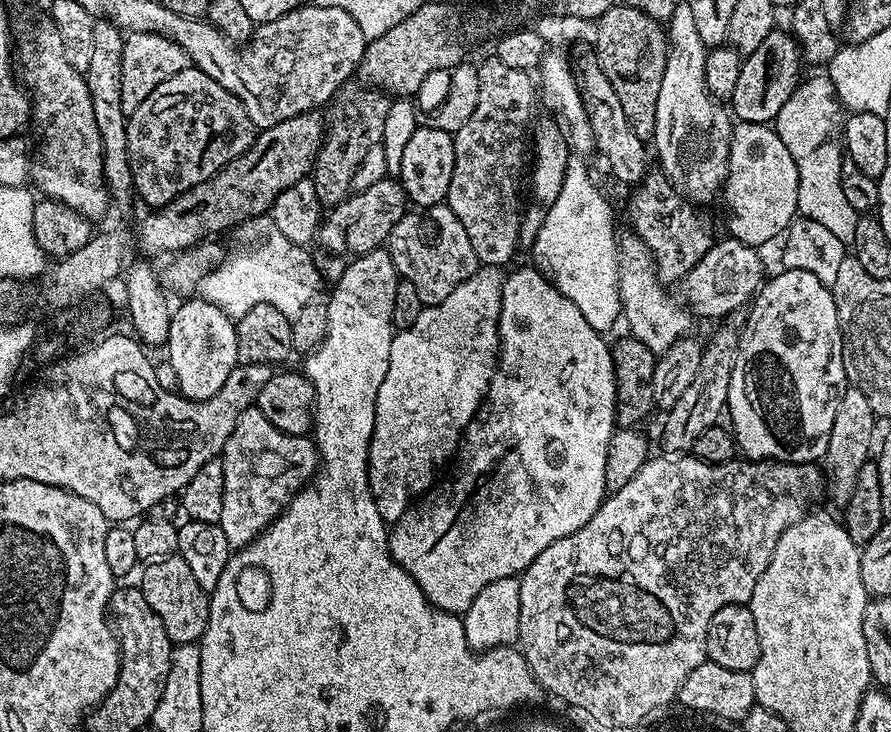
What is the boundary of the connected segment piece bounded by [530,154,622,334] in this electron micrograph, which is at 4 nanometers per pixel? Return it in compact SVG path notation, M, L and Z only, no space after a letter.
M572 154L565 170L565 181L561 193L554 203L547 205L544 221L538 230L536 241L530 247L530 253L536 258L540 272L554 284L558 291L566 296L582 312L590 326L601 334L608 331L622 316L620 306L620 253L618 251L618 231L612 222L612 210L608 200L600 193L598 185L592 181L588 168L581 157Z

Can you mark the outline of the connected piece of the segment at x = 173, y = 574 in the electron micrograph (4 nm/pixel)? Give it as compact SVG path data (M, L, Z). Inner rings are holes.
M178 554L164 556L161 560L145 563L143 568L138 581L140 593L146 598L146 602L150 602L150 610L158 614L158 618L162 618L162 626L173 645L197 643L204 637L208 625L210 596L202 586L198 586L190 566L186 566L186 558Z

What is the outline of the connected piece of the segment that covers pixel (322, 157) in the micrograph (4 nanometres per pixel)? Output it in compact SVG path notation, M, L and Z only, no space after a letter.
M363 82L343 84L332 97L326 108L324 141L310 173L317 201L321 205L335 206L348 199L352 192L354 170L362 166L362 158L366 158L370 146L383 141L386 114L390 114L391 105L392 100L379 88Z

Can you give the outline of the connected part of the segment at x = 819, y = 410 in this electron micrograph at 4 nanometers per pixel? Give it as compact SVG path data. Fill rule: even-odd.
M784 268L776 277L765 279L759 292L752 297L750 307L747 309L748 317L744 320L744 328L739 329L740 341L736 351L734 370L730 378L730 390L728 391L728 406L726 409L727 419L732 419L730 431L736 437L736 447L741 453L744 452L749 461L768 462L778 464L816 464L823 461L828 454L828 439L830 430L834 426L834 414L838 414L838 402L844 397L846 377L844 374L844 335L838 322L838 306L834 306L832 289L827 284L818 282L814 274L807 270L794 270Z

